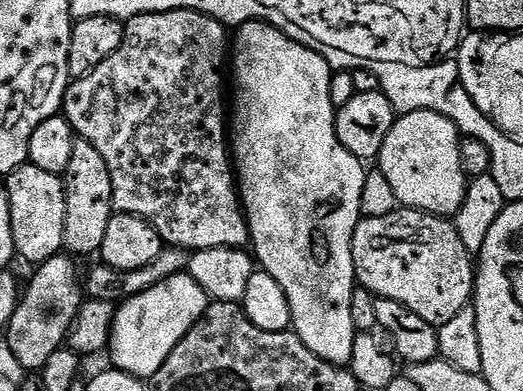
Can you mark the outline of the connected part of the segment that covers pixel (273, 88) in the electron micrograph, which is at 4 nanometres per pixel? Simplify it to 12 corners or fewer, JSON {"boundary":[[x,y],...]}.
{"boundary":[[232,37],[232,168],[293,332],[349,366],[367,166],[332,66]]}

